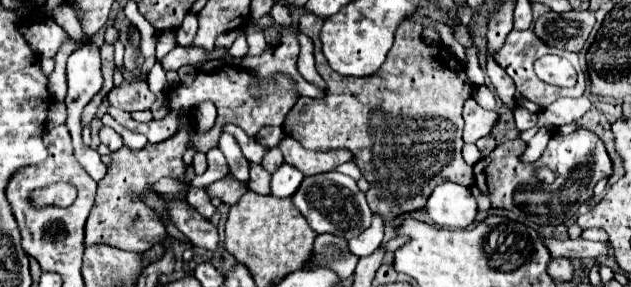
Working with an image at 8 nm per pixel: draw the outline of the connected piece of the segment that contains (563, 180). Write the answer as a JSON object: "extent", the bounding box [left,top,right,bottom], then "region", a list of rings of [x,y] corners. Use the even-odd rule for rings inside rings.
{"extent":[474,126,612,226],"region":[[[582,126],[574,134],[552,136],[542,156],[532,164],[520,160],[524,150],[526,142],[520,138],[498,144],[486,158],[474,164],[474,184],[482,190],[484,196],[490,198],[492,208],[512,210],[514,214],[528,218],[538,226],[566,224],[578,212],[580,204],[592,196],[596,182],[612,176],[612,160],[604,142],[592,130]],[[538,166],[554,170],[556,180],[550,186],[534,182],[534,170],[538,170]]]}

